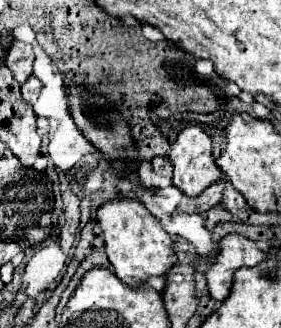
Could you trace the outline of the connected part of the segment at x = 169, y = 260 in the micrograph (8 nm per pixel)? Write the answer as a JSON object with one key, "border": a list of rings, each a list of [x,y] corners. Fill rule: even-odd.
{"border":[[[119,197],[103,203],[97,209],[97,223],[103,229],[107,257],[115,275],[129,287],[139,287],[149,275],[165,275],[175,265],[175,251],[171,235],[165,233],[159,221],[137,199]]]}

